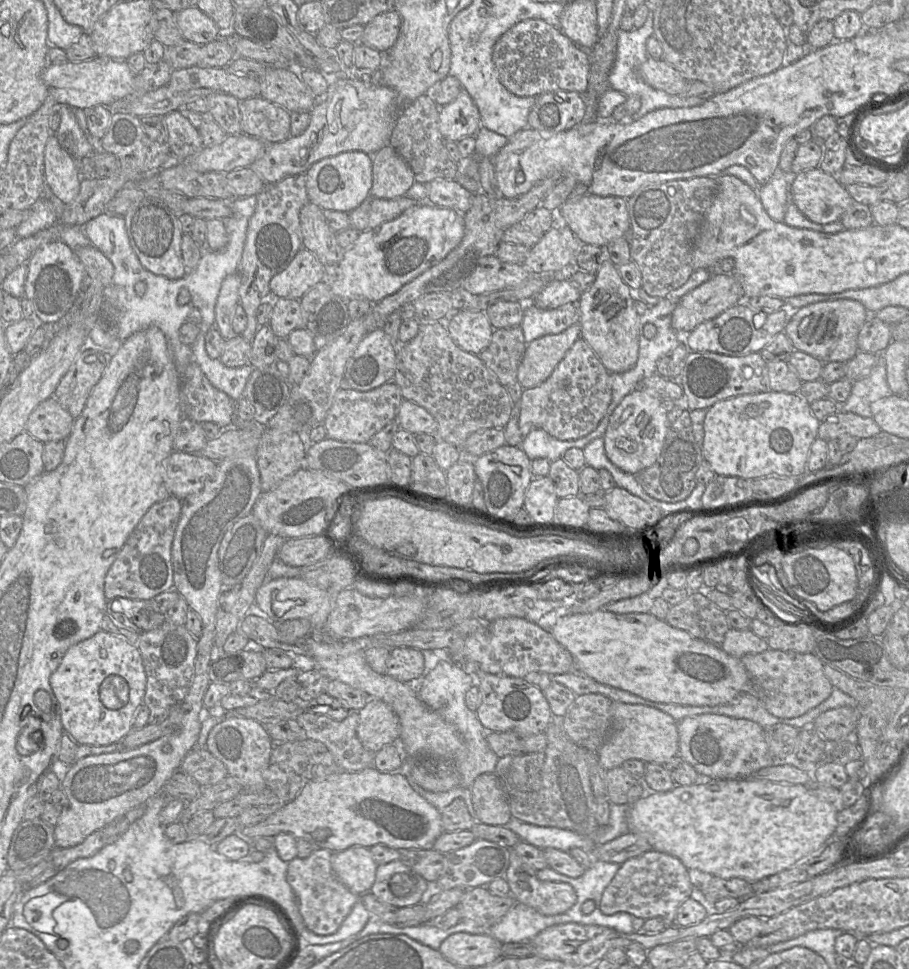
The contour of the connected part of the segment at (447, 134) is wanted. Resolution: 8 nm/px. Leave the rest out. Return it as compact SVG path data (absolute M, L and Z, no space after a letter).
M465 89L452 102L439 108L439 130L445 140L459 141L475 136L480 127L479 110Z

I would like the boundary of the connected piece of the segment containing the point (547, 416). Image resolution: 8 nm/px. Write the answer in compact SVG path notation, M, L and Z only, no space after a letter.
M580 337L545 382L523 390L518 419L523 438L536 428L561 441L577 440L593 432L606 415L612 400L610 374L588 343Z

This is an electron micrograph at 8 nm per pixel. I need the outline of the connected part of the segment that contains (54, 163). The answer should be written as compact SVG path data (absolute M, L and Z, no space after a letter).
M51 135L44 152L45 181L51 195L65 205L79 194L81 175L77 161L60 145L56 135Z

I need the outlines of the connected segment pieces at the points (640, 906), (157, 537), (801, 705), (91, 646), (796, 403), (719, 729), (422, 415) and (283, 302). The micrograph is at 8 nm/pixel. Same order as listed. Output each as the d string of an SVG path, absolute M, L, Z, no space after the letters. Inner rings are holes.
M651 849L619 866L602 893L600 911L605 915L626 912L645 920L660 917L668 926L674 924L682 902L694 895L694 886L683 863L674 856Z
M173 495L149 508L106 574L104 594L107 600L115 597L150 600L160 593L174 589L171 551L181 509L182 501Z
M768 649L759 654L747 654L741 659L749 678L751 691L766 710L777 718L802 716L827 700L833 685L824 674L824 664L813 653L784 652Z
M101 629L90 638L71 646L49 680L59 704L64 733L67 733L78 745L119 744L134 729L135 715L144 704L146 681L147 676L137 644L132 644L119 635ZM101 649L107 651L105 658L100 656Z
M766 390L721 400L706 411L703 457L718 476L754 479L767 476L801 477L806 473L808 455L818 435L820 421L812 414L810 404L799 393Z
M702 714L683 718L677 722L677 728L678 755L700 775L707 775L712 779L745 778L775 762L766 742L765 729L751 720Z
M402 400L397 416L400 428L412 434L424 433L435 435L438 429L436 419L418 404Z
M285 298L273 300L269 326L278 338L287 338L293 330L304 328L300 300Z

